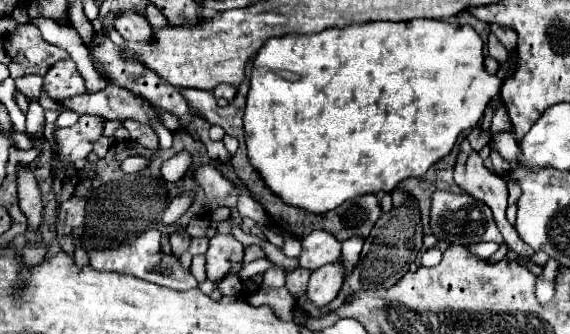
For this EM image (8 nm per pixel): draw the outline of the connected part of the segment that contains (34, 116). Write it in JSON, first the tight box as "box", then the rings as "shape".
{"box":[25,100,45,134],"shape":[[[31,100],[29,102],[29,112],[27,112],[27,126],[25,126],[27,132],[33,134],[35,130],[39,130],[41,128],[41,122],[45,122],[43,108],[41,108],[41,104],[37,100]]]}

